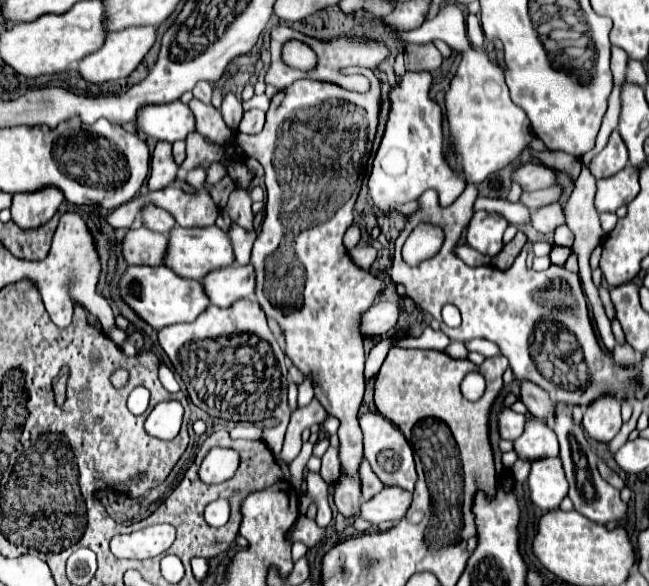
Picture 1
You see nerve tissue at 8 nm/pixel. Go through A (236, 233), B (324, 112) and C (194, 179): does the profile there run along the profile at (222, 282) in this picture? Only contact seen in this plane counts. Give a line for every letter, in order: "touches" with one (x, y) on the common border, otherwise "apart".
A: touches (242, 264)
B: touches (255, 274)
C: apart

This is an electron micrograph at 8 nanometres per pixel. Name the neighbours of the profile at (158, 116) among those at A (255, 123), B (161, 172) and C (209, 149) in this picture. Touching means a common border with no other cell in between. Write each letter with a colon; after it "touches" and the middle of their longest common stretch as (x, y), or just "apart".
A: apart
B: touches (165, 140)
C: touches (188, 134)

